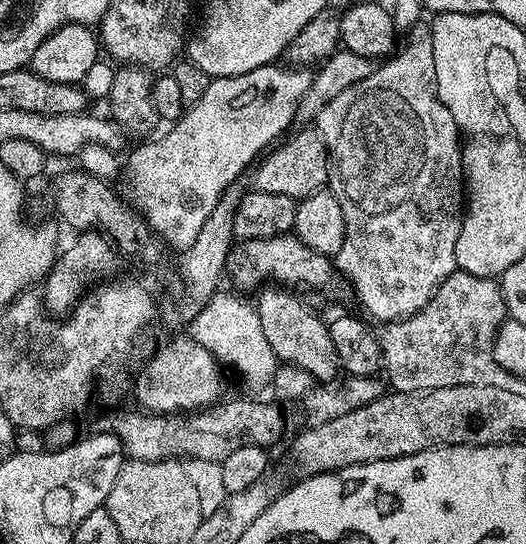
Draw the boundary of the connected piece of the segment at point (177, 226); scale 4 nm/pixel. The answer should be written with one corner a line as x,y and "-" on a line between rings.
282,65
252,68
252,72
244,72
240,76
211,78
204,96
187,105
182,117
167,129
170,131
163,138
154,136
143,141
146,143
136,147
127,156
126,162
124,158
124,178
126,174
126,186
130,189
129,201
169,249
171,246
175,252
181,252
192,248
192,244
196,244
196,236
200,236
200,228
204,228
204,220
212,216
212,208
216,208
225,190
231,189
234,181
246,169
246,173
251,169
255,159
267,148
273,147
291,129
289,126
296,122
298,105
308,92
314,74
306,68

